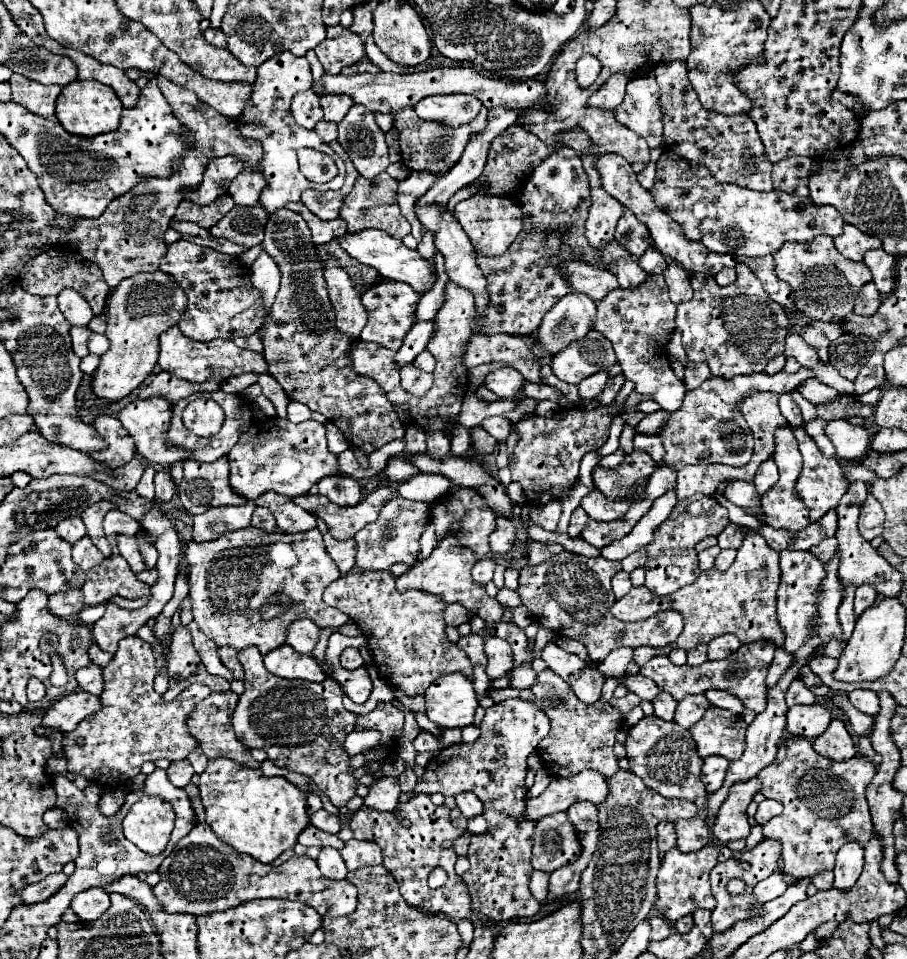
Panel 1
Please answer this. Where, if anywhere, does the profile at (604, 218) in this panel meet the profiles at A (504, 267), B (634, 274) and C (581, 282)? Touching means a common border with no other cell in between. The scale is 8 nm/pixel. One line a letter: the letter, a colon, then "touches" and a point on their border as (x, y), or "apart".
A: touches (587, 219)
B: apart
C: apart

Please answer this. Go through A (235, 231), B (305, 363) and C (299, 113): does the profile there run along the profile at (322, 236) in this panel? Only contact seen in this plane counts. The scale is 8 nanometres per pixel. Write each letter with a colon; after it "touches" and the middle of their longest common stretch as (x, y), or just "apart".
A: touches (264, 208)
B: touches (302, 217)
C: touches (291, 110)

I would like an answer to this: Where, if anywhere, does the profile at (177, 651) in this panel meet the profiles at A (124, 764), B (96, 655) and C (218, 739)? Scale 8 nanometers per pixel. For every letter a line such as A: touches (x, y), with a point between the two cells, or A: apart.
A: touches (183, 689)
B: apart
C: touches (221, 691)

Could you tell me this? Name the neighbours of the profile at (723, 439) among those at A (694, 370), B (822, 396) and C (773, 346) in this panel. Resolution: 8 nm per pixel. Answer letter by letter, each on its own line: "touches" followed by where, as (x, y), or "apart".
A: touches (699, 385)
B: touches (803, 381)
C: touches (737, 375)

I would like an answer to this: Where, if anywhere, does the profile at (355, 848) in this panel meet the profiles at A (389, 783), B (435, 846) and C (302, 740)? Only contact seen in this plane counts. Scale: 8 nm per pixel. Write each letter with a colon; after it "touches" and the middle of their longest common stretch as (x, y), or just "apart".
A: apart
B: touches (376, 843)
C: apart

